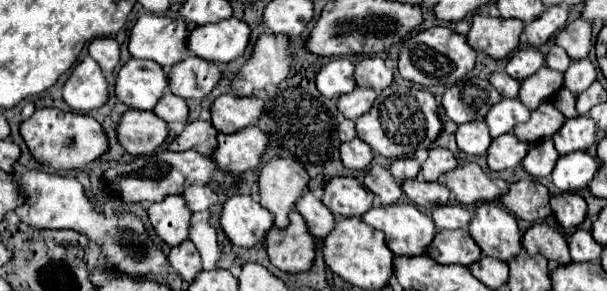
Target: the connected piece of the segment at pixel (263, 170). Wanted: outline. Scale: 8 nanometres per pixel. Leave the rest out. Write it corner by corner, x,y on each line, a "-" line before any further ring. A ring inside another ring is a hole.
271,158
259,168
259,196
261,206
275,216
275,226
289,224
287,214
295,208
297,198
309,182
309,174
291,158

